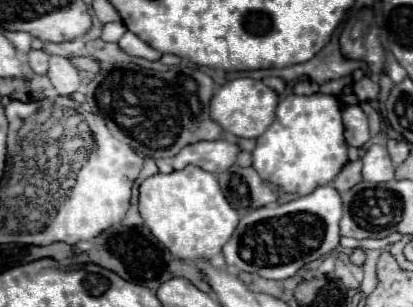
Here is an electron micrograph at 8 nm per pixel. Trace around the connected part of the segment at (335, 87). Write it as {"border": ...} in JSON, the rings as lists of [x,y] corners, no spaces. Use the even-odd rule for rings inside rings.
{"border":[[[344,77],[344,79],[336,79],[336,81],[328,81],[324,85],[320,85],[320,93],[326,93],[326,95],[340,95],[342,89],[346,85],[352,83],[352,77]]]}

